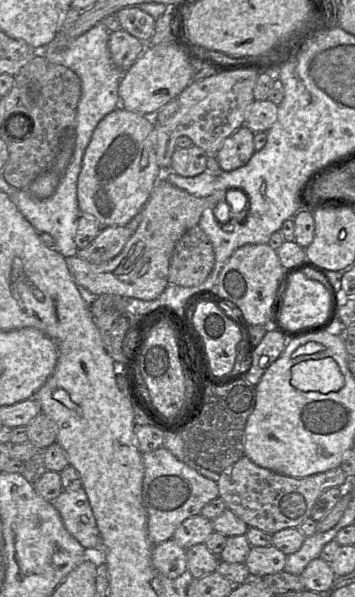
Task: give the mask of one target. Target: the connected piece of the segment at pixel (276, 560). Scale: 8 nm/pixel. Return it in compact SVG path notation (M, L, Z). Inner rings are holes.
M274 545L251 546L244 564L251 576L265 576L281 572L285 567L286 557Z

